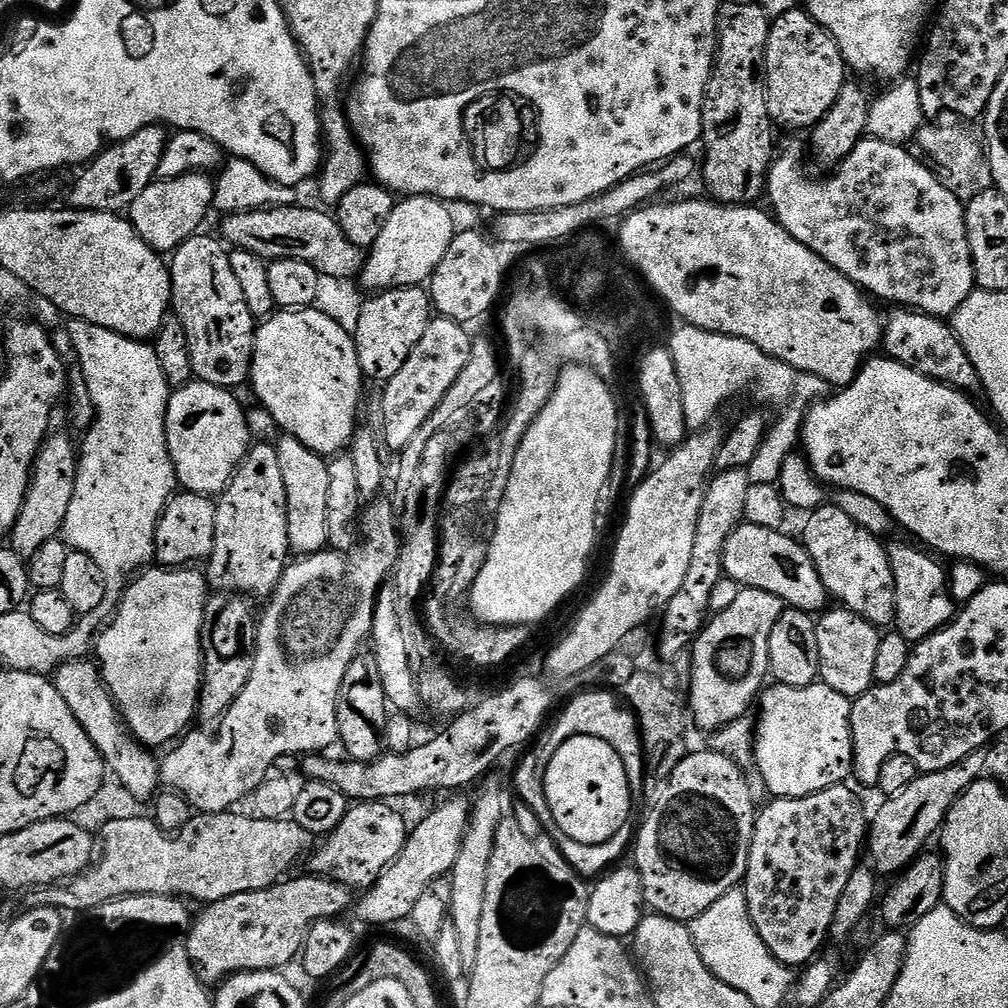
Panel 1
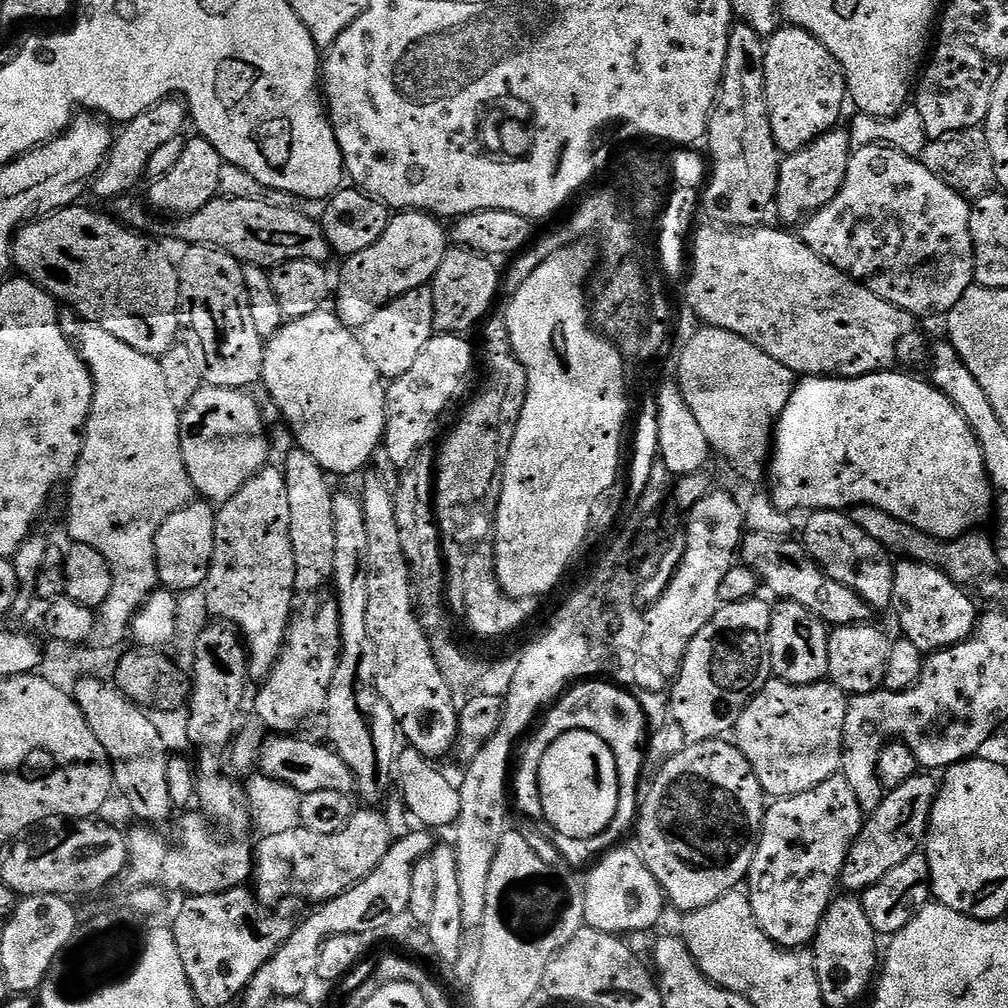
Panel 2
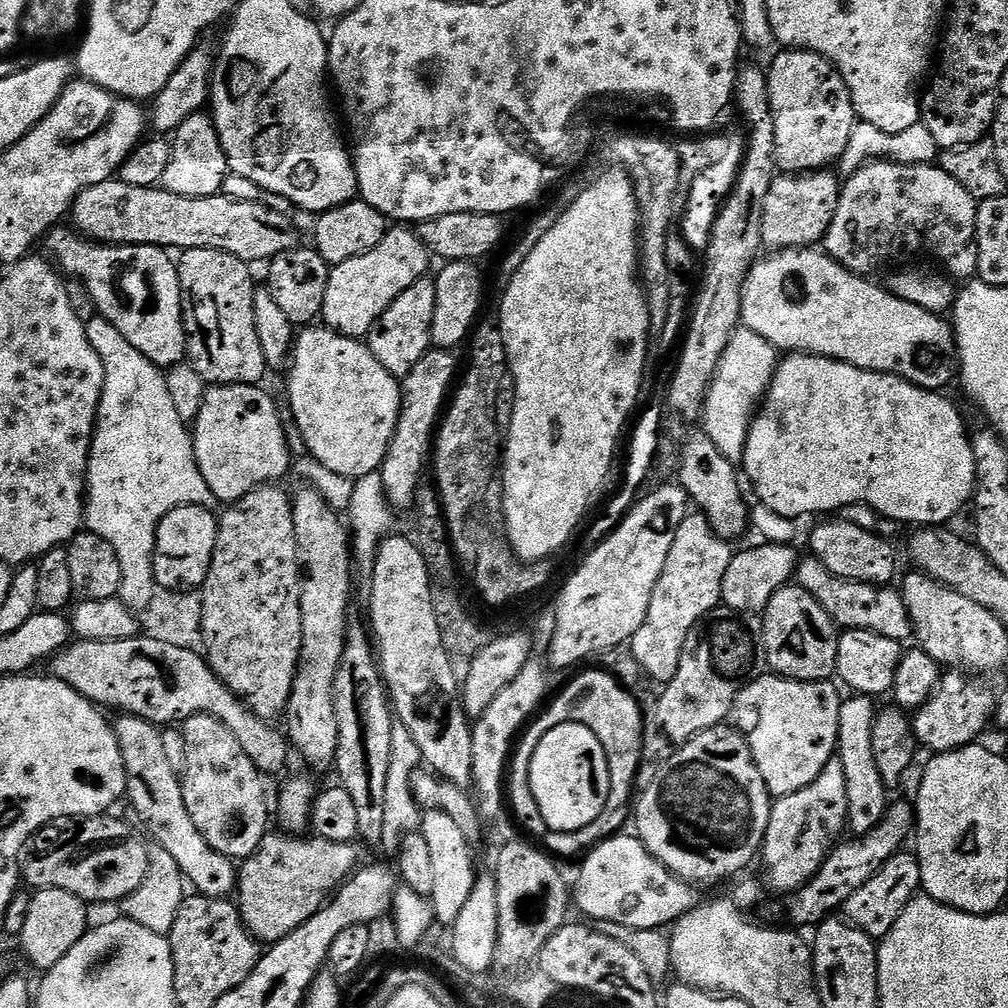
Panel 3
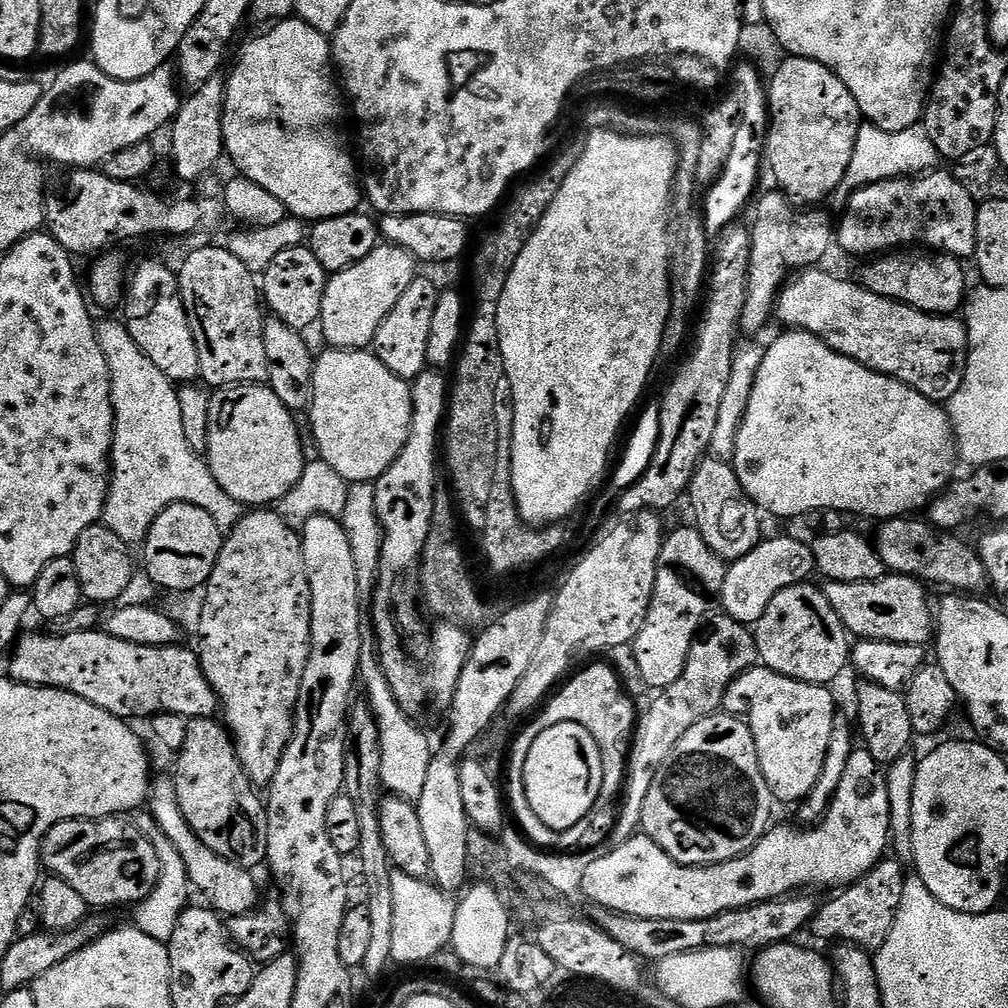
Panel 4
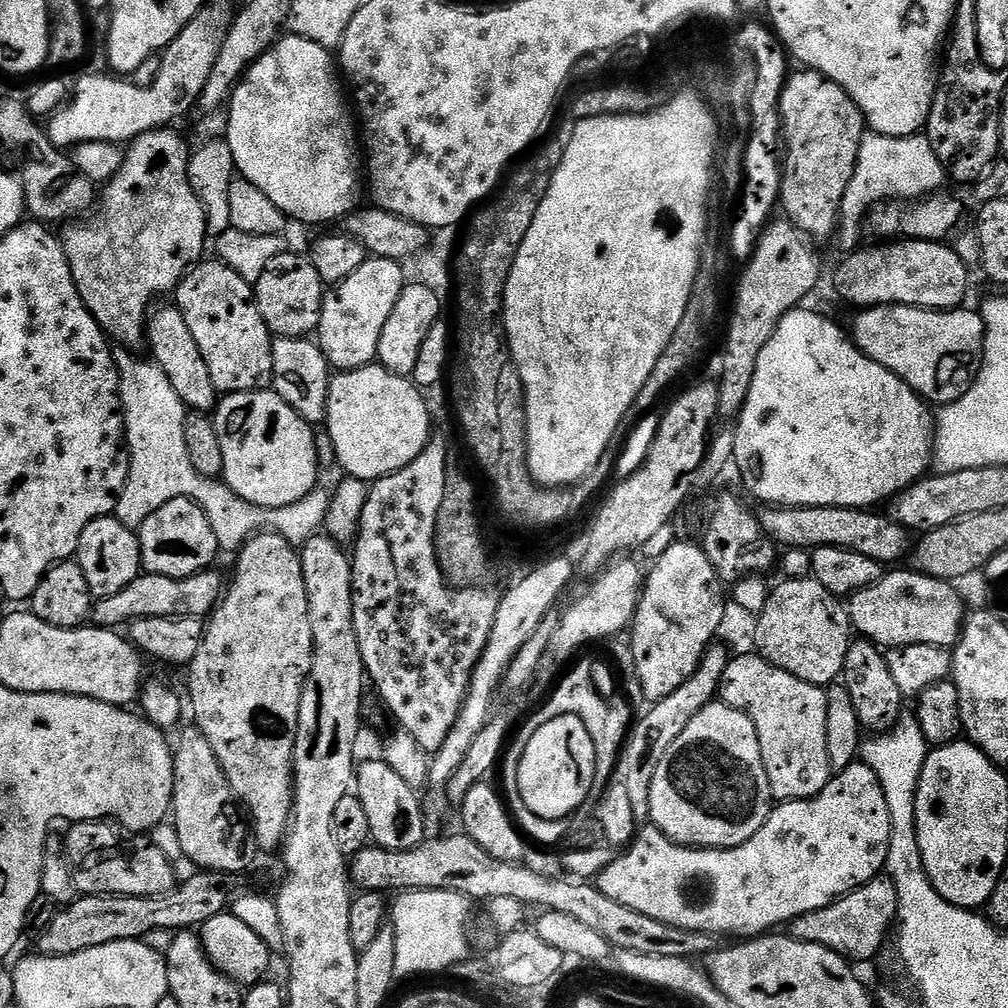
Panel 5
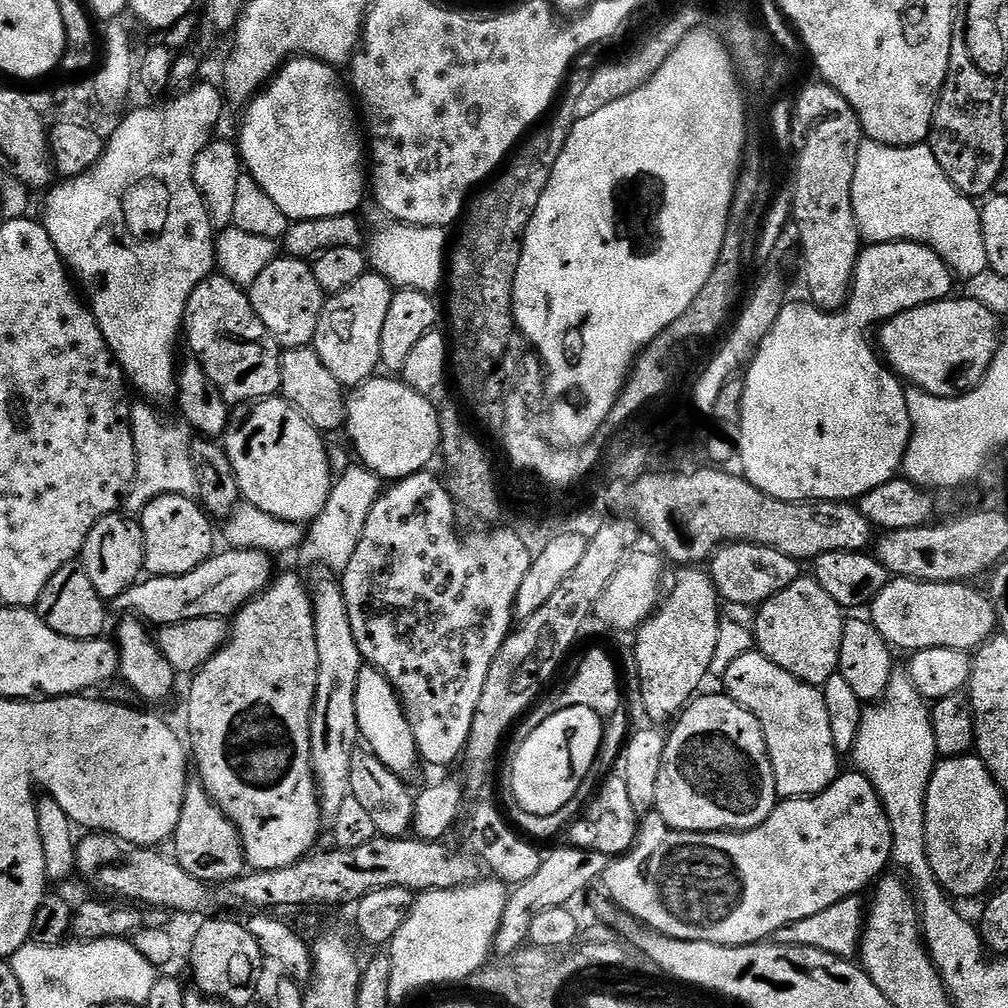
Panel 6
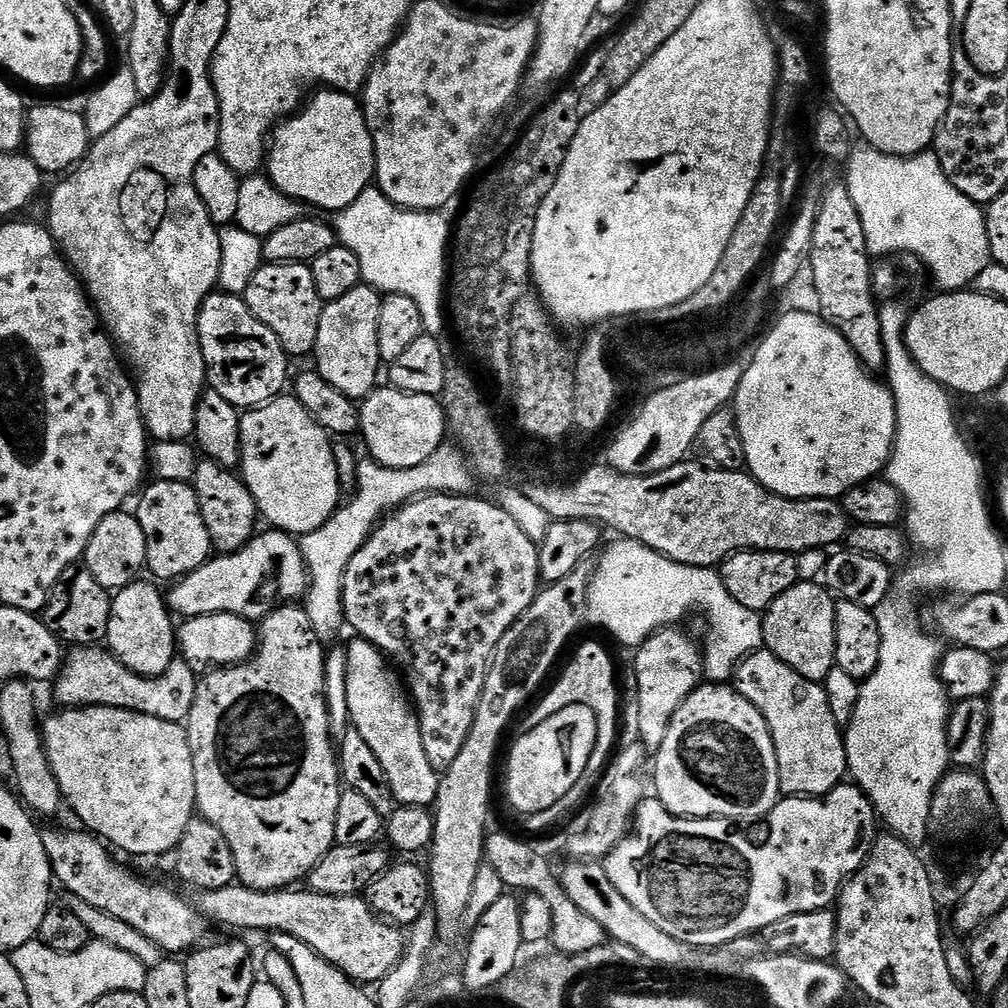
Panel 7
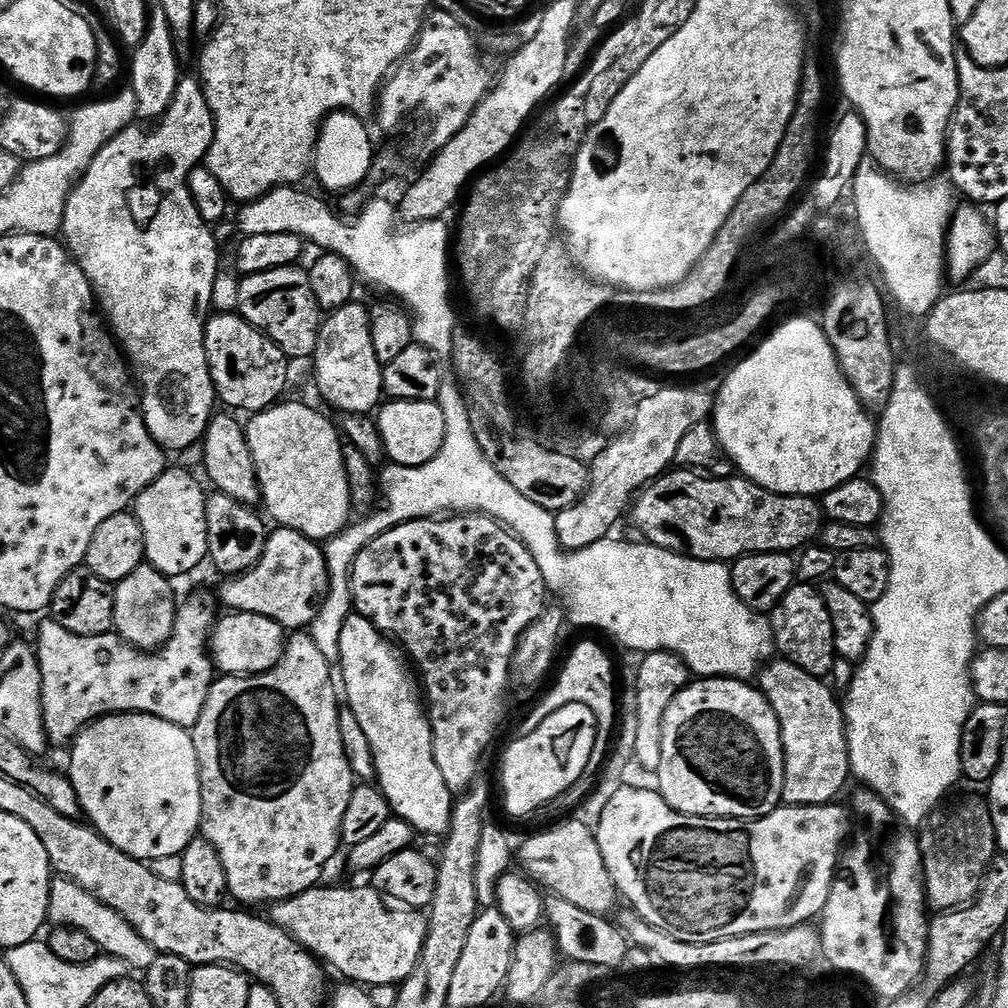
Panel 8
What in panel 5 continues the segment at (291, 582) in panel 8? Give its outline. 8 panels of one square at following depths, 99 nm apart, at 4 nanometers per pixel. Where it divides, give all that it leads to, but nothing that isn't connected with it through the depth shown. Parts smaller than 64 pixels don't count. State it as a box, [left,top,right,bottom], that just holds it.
[91,570,222,629]

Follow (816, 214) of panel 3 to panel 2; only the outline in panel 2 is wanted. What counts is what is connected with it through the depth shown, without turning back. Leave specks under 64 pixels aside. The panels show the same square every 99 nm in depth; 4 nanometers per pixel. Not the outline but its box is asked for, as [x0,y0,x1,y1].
[777,126,853,225]

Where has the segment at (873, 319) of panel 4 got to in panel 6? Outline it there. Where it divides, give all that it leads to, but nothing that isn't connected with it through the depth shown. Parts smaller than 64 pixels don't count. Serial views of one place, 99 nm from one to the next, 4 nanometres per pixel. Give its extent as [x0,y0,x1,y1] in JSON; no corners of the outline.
[878,299,1002,398]

